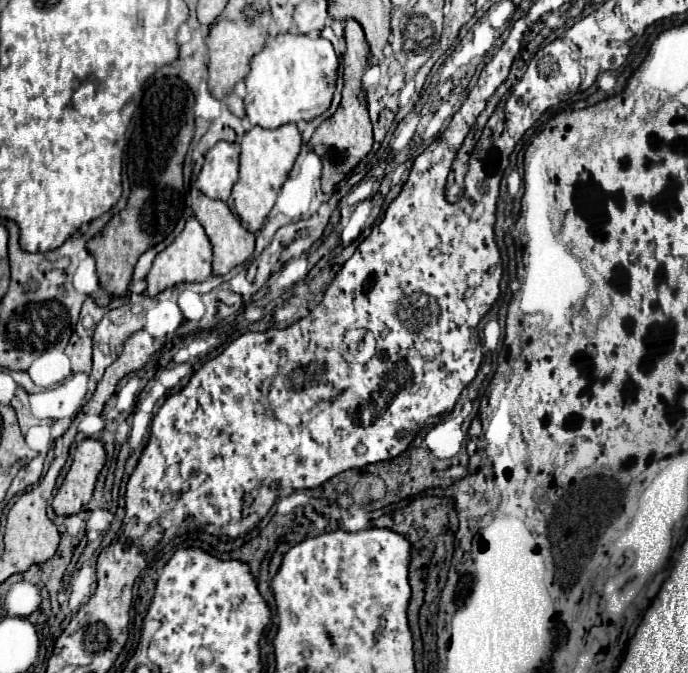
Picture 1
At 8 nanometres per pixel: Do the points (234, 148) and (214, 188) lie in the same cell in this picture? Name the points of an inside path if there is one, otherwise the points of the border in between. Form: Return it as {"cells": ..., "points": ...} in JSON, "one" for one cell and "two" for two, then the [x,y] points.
{"cells":"one","points":[[216,165]]}

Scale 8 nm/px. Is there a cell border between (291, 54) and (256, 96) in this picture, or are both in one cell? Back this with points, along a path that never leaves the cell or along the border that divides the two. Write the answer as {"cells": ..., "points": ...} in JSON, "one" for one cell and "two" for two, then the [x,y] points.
{"cells":"one","points":[[277,78]]}

